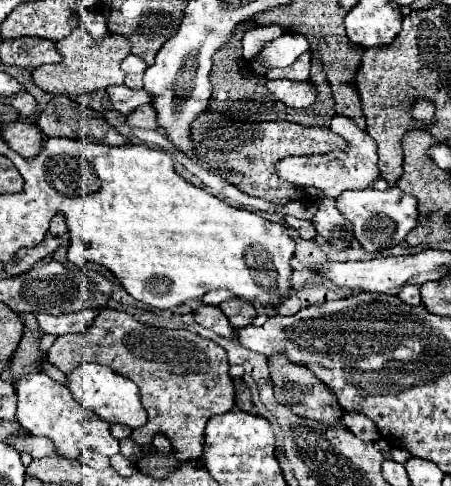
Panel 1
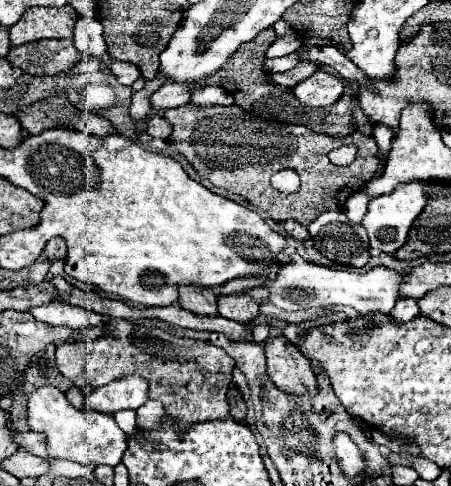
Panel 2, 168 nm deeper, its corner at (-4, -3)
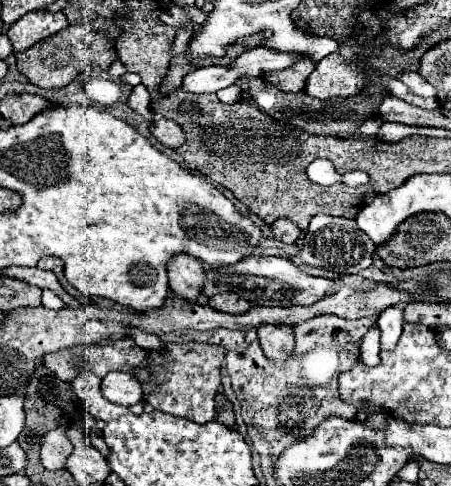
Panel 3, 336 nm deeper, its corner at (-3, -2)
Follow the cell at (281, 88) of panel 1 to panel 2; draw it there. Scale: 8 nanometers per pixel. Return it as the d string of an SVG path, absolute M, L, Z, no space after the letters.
M316 70L314 76L292 88L292 94L306 106L322 108L334 104L342 96L342 90L344 90L342 80L338 80L328 72Z

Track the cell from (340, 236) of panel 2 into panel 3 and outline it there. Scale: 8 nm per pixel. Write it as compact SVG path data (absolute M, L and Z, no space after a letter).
M317 215L311 219L309 231L303 239L303 247L299 251L299 259L301 263L311 267L323 267L333 273L353 275L367 269L373 263L373 251L375 251L375 243L367 239L367 235L357 227L353 219Z

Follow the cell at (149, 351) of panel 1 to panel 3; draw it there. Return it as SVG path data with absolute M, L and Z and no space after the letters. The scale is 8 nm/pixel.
M123 339L123 341L101 341L83 347L65 347L55 353L47 353L43 357L43 365L49 367L49 371L53 371L61 381L69 381L77 375L73 361L79 359L85 359L87 365L99 377L105 377L111 371L127 371L141 381L145 401L149 401L155 409L177 417L187 417L197 423L207 423L215 419L215 395L221 385L219 371L223 357L225 349L209 343L183 343L183 345L169 343L165 353L155 353L137 347L133 339Z

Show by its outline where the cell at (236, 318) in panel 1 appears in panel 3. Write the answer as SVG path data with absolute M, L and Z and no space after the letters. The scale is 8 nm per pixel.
M225 291L225 293L217 293L209 299L209 307L223 311L223 313L233 313L233 315L241 315L247 309L251 309L251 303L241 299L237 293L233 291Z

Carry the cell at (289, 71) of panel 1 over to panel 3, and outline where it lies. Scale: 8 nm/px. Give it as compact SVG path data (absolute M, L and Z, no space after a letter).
M299 59L299 63L295 63L295 67L287 67L283 71L271 71L265 75L265 79L287 93L299 93L305 89L305 81L311 75L315 63L311 63L309 59Z

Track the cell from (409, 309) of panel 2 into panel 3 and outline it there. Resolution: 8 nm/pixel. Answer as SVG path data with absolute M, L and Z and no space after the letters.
M387 307L381 313L377 327L381 331L381 351L393 349L403 329L403 311L399 307Z

